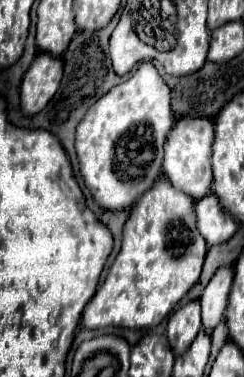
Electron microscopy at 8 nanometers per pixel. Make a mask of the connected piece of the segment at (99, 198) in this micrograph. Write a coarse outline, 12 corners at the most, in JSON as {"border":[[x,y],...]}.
{"border":[[143,63],[77,125],[79,171],[105,211],[163,175],[169,87]]}

